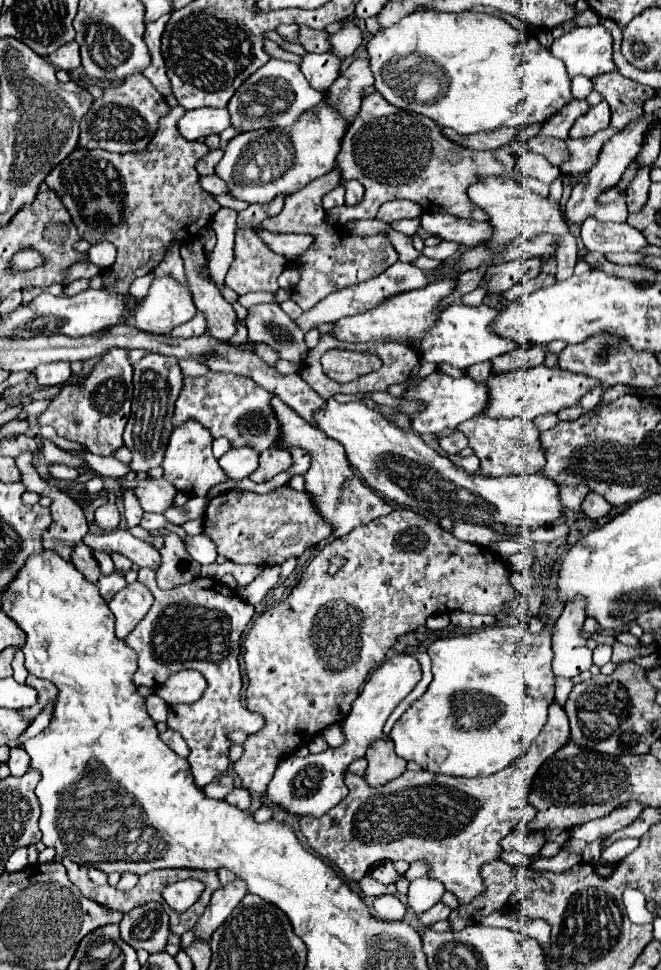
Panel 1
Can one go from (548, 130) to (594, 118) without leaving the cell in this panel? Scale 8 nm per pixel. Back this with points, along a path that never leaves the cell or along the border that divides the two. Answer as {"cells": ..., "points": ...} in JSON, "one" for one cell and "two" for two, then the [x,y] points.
{"cells":"two","points":[[568,138],[571,127],[573,127],[573,125],[577,122],[577,119],[581,118],[581,115],[585,115],[585,113],[589,111],[590,106]]}

